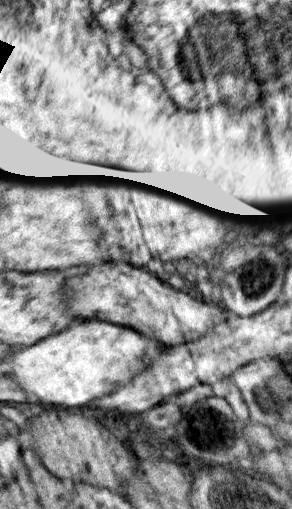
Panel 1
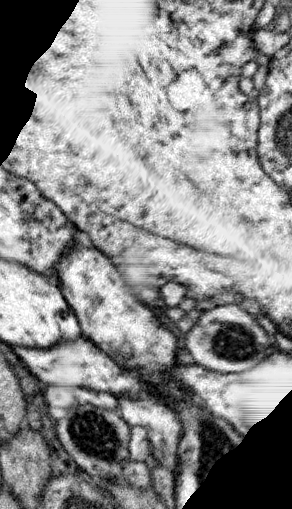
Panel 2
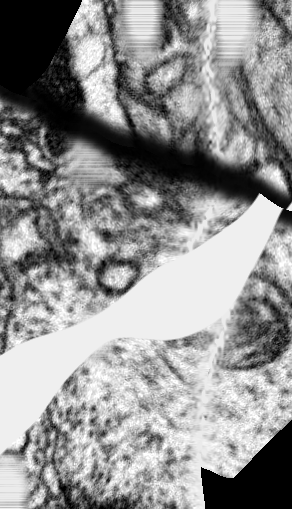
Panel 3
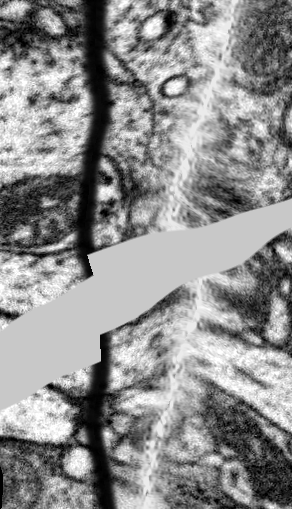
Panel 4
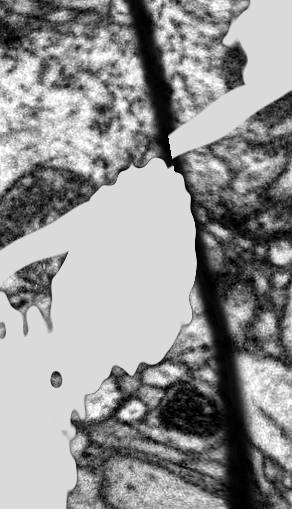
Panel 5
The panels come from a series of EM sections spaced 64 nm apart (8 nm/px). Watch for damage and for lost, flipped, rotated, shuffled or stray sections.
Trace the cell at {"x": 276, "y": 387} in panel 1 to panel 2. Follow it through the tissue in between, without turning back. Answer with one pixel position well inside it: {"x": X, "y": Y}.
{"x": 164, "y": 432}

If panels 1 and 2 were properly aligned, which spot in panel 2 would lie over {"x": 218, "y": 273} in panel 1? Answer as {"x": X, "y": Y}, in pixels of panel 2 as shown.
{"x": 202, "y": 317}

